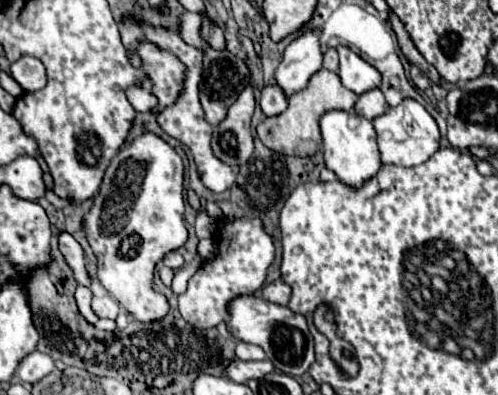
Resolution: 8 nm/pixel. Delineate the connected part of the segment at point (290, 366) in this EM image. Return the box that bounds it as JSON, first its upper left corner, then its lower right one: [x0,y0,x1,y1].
[227,295,315,377]

